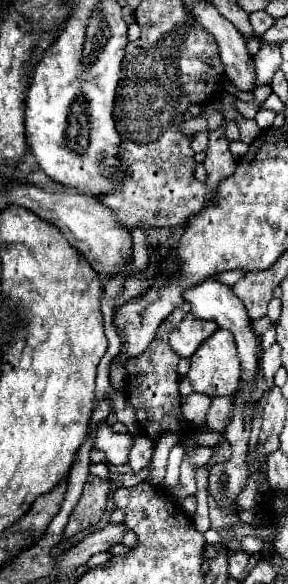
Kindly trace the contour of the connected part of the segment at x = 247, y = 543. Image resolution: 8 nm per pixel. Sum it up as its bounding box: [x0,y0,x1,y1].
[242,536,262,554]

